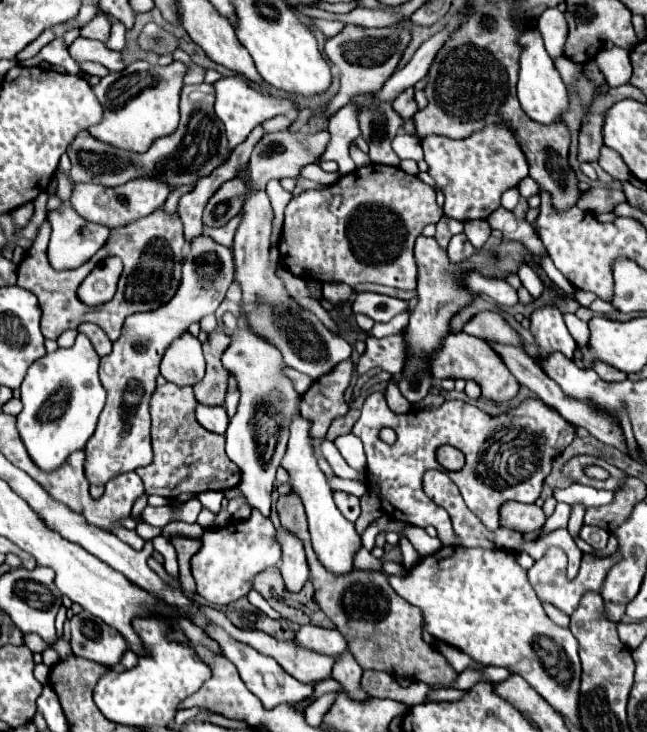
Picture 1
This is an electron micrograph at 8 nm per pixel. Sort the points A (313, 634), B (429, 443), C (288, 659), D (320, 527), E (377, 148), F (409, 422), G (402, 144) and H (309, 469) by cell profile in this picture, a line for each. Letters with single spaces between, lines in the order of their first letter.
A
B F
C
D H
E
G

